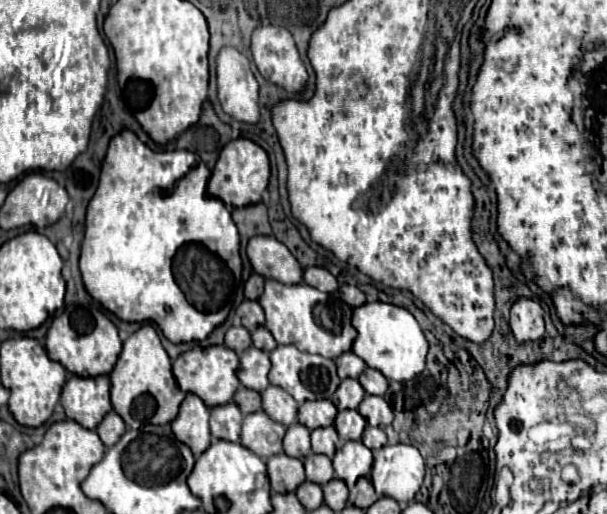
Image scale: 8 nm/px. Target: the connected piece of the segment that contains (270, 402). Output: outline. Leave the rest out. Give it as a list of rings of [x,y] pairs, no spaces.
[[[270,385],[264,393],[262,393],[262,409],[266,413],[270,413],[270,417],[274,417],[274,421],[282,421],[282,425],[290,425],[296,421],[296,413],[298,413],[298,403],[294,401],[294,397],[284,391],[282,387]]]

